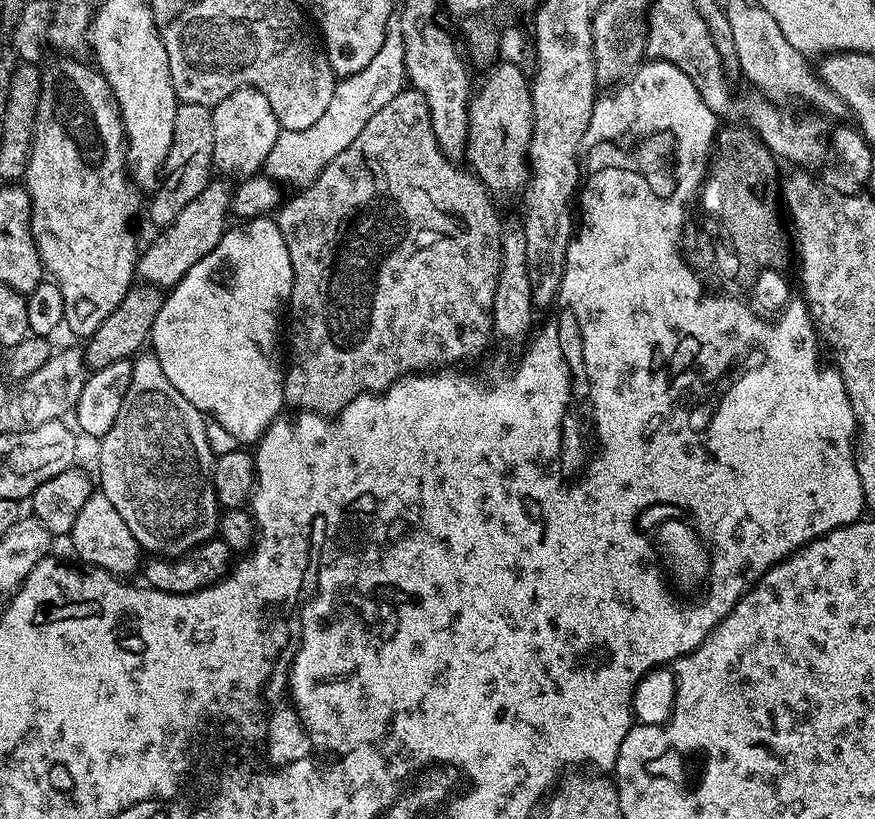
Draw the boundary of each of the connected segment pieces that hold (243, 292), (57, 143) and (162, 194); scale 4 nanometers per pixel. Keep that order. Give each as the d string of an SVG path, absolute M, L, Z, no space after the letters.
M263 215L256 219L245 219L240 226L241 228L229 227L218 242L218 246L214 246L214 250L206 254L206 258L190 266L188 273L165 295L164 304L158 310L158 318L154 318L150 348L155 352L158 362L162 362L162 374L170 378L170 386L174 386L174 390L178 390L178 394L182 394L186 402L190 402L199 412L203 412L205 417L211 418L215 423L226 426L226 430L230 430L230 434L234 434L234 438L241 445L252 446L263 438L264 431L276 421L277 416L281 415L285 407L284 372L281 365L280 368L276 365L275 352L279 350L280 344L282 348L280 307L283 304L285 307L292 299L292 267L290 266L290 250L286 250L286 242L282 238L275 219Z
M60 54L48 65L43 65L40 73L40 97L36 107L36 128L32 132L32 149L28 155L28 169L22 177L23 187L28 189L28 197L32 203L32 237L36 243L36 249L44 263L45 273L50 277L51 283L58 286L62 294L62 306L64 307L64 324L76 336L87 338L114 314L118 302L126 298L126 294L134 286L136 276L136 261L138 259L138 247L136 248L136 236L132 233L132 219L141 215L142 200L140 204L141 189L137 188L131 175L128 157L126 155L126 137L124 123L120 117L120 107L116 105L116 99L112 96L112 88L106 82L106 78L100 73L99 68L91 63L83 64L80 58L73 58L68 54Z
M177 103L174 114L174 138L170 142L170 154L166 154L164 171L158 177L158 183L151 193L152 201L147 201L146 216L153 220L157 229L172 224L202 190L206 190L209 180L214 176L212 155L214 154L214 122L212 108L197 104Z

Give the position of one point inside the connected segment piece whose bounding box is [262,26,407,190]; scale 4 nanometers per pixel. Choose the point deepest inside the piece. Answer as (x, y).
(297, 157)

